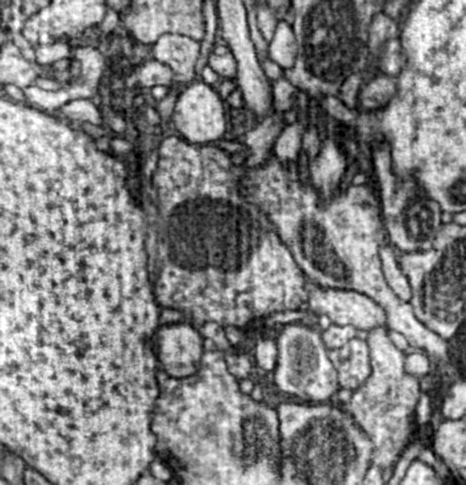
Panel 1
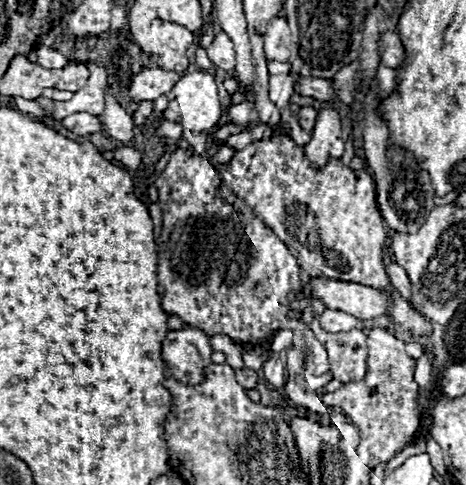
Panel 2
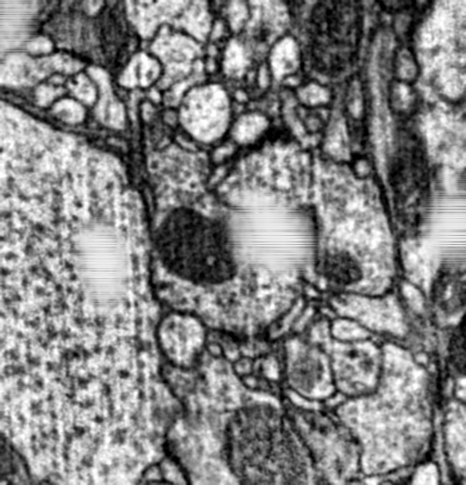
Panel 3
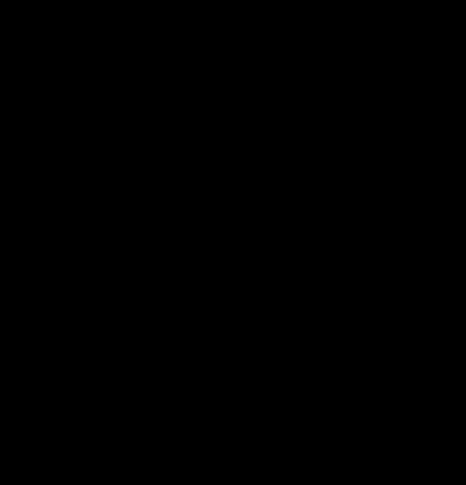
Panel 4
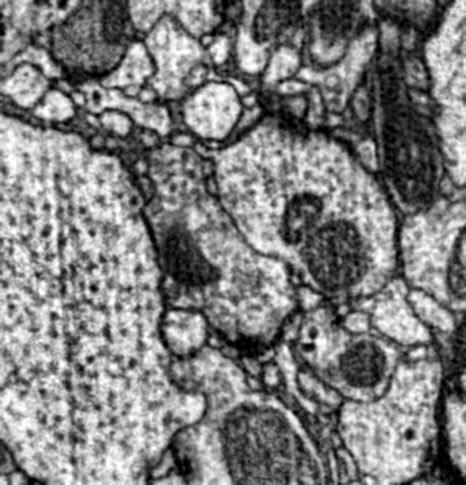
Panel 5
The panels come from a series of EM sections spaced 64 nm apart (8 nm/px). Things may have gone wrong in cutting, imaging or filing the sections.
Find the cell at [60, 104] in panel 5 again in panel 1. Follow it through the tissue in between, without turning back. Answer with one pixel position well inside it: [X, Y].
[81, 110]

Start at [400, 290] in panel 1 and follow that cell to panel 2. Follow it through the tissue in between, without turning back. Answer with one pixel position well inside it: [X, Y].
[399, 278]

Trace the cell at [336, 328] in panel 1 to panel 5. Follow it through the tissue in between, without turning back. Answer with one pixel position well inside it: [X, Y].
[357, 322]

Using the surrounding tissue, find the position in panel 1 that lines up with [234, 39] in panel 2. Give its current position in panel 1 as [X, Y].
[241, 50]

